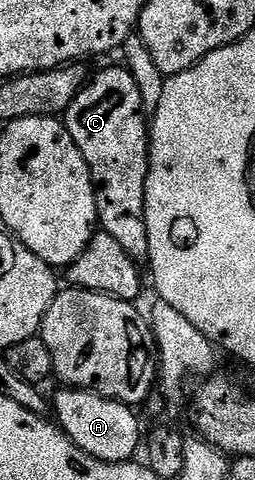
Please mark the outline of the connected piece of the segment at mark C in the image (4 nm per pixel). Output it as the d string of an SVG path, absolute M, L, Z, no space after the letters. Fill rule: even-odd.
M121 65L109 67L98 75L96 72L64 111L63 122L75 145L79 145L79 153L83 153L83 161L87 161L93 186L97 188L97 222L100 230L115 237L123 253L127 253L134 263L144 264L149 257L145 220L149 132L135 77Z

